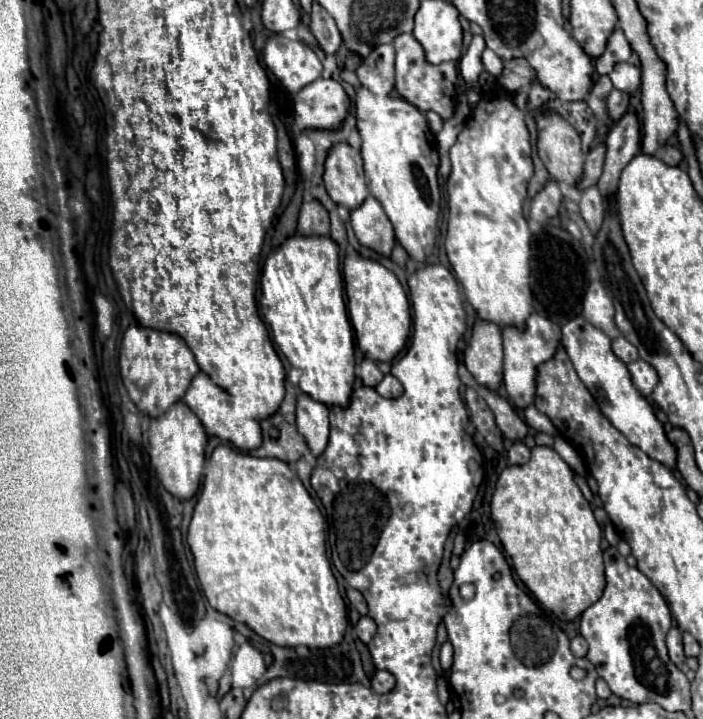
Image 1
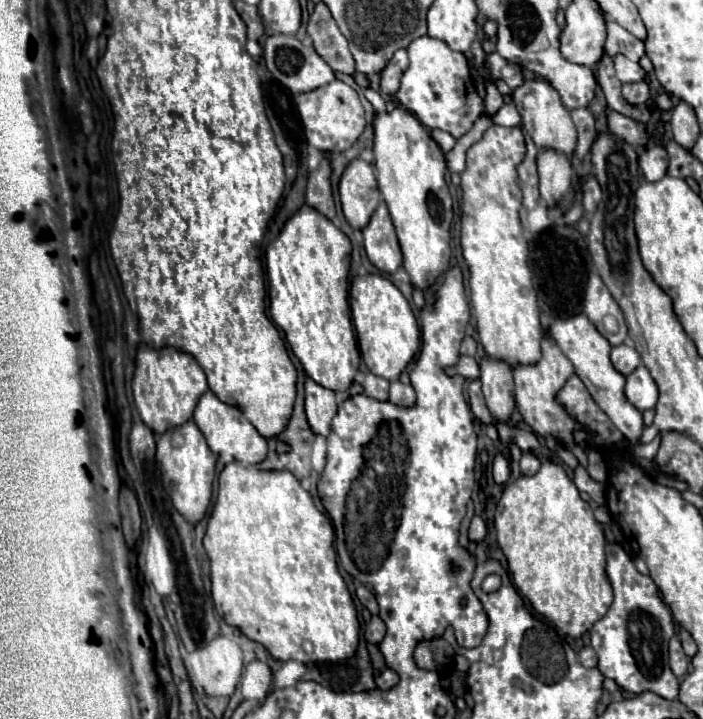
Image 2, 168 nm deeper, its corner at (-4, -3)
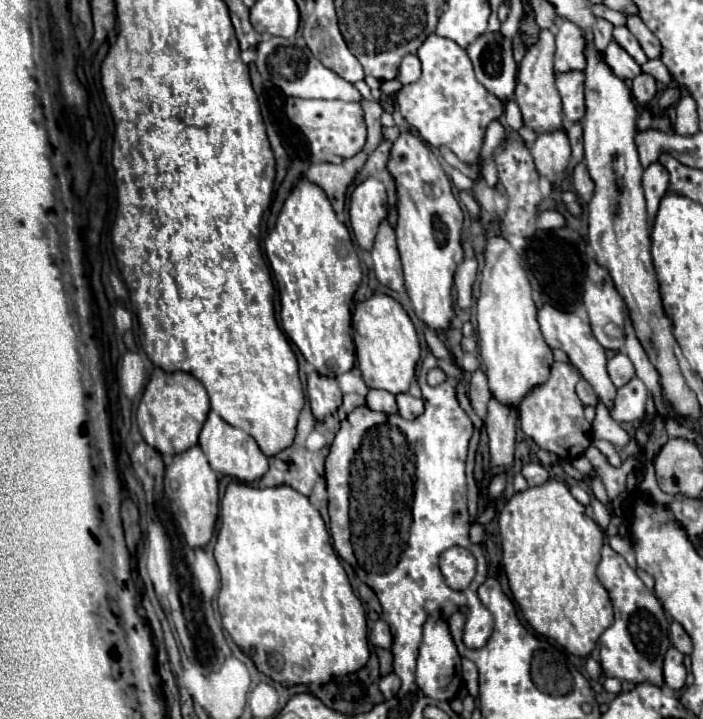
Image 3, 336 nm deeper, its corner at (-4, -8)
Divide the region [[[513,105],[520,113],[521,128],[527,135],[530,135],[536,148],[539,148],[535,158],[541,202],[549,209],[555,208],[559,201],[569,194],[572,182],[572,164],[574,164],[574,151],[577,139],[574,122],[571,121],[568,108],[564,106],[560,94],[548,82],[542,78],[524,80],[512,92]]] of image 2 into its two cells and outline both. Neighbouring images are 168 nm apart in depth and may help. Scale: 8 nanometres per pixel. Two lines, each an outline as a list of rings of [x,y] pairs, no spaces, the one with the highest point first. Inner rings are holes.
[[[542,78],[525,79],[518,88],[513,90],[512,98],[514,99],[514,107],[520,113],[521,128],[524,129],[527,135],[531,136],[536,148],[539,148],[539,150],[552,149],[557,152],[563,152],[574,161],[577,133],[574,122],[571,121],[568,108],[564,106],[556,88],[548,80]]]
[[[547,149],[539,150],[535,158],[541,202],[549,209],[555,208],[559,201],[569,194],[572,182],[572,164],[574,162],[563,152]]]

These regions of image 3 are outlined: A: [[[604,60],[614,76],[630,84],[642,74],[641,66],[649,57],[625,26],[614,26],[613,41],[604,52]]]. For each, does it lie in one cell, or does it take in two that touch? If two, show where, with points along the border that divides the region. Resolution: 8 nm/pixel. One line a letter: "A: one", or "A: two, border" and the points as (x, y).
A: two, border (613, 41), (615, 40), (641, 65)

